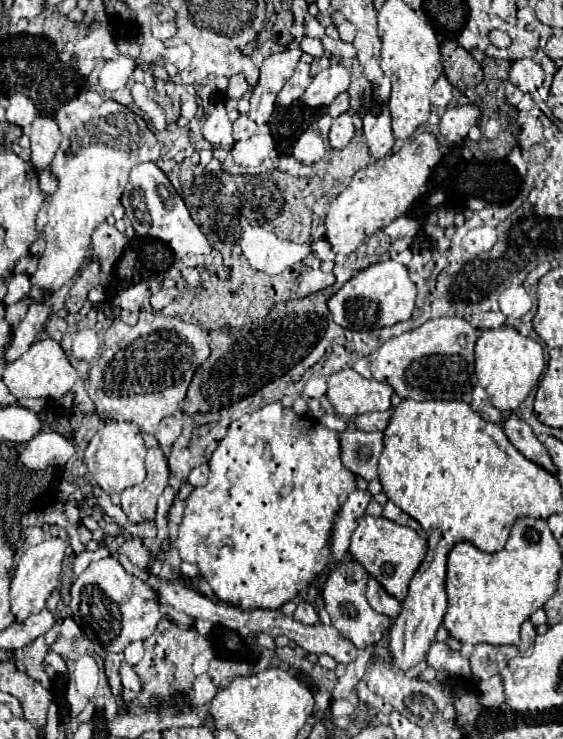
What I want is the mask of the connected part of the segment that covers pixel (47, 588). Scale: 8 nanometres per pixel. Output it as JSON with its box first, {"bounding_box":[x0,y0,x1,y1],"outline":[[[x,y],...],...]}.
{"bounding_box":[10,536,66,622],"outline":[[[45,536],[42,542],[34,546],[28,545],[21,538],[19,544],[20,551],[15,554],[14,580],[10,580],[10,606],[16,622],[26,620],[34,612],[40,612],[46,606],[48,594],[60,589],[60,568],[66,556],[66,544],[60,538]]]}

